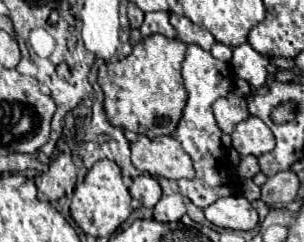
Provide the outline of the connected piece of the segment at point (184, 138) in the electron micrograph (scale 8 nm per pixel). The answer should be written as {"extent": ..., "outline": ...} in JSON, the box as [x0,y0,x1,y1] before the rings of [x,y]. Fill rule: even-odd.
{"extent":[173,44,241,208],"outline":[[[189,44],[185,60],[183,60],[183,80],[185,80],[185,90],[187,90],[187,104],[185,104],[181,120],[179,120],[179,124],[173,132],[173,138],[191,156],[195,176],[177,180],[177,190],[185,198],[189,198],[195,206],[207,208],[209,204],[213,204],[215,200],[219,200],[223,196],[241,194],[241,190],[235,188],[233,172],[225,168],[225,154],[223,154],[223,146],[221,146],[221,130],[217,128],[215,116],[211,112],[211,104],[217,98],[227,96],[233,88],[231,67],[227,62],[221,62],[221,60],[213,58],[203,48],[199,48],[195,44]]]}

